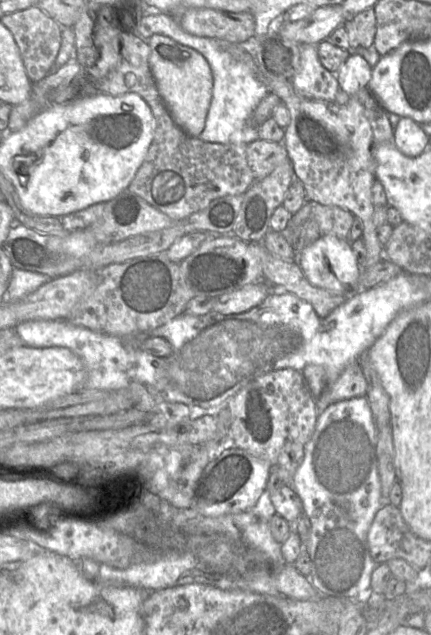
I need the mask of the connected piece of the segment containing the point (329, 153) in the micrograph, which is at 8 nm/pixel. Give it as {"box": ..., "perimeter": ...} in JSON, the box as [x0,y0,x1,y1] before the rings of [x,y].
{"box":[264,79,394,272],"perimeter":[[[265,79],[264,82],[288,108],[290,124],[285,129],[283,144],[296,180],[305,187],[307,200],[346,209],[363,222],[367,254],[362,272],[366,271],[384,258],[374,224],[372,186],[376,179],[376,161],[373,149],[378,144],[394,143],[388,112],[368,88],[350,95],[348,102],[340,105],[300,95],[290,79]]]}

